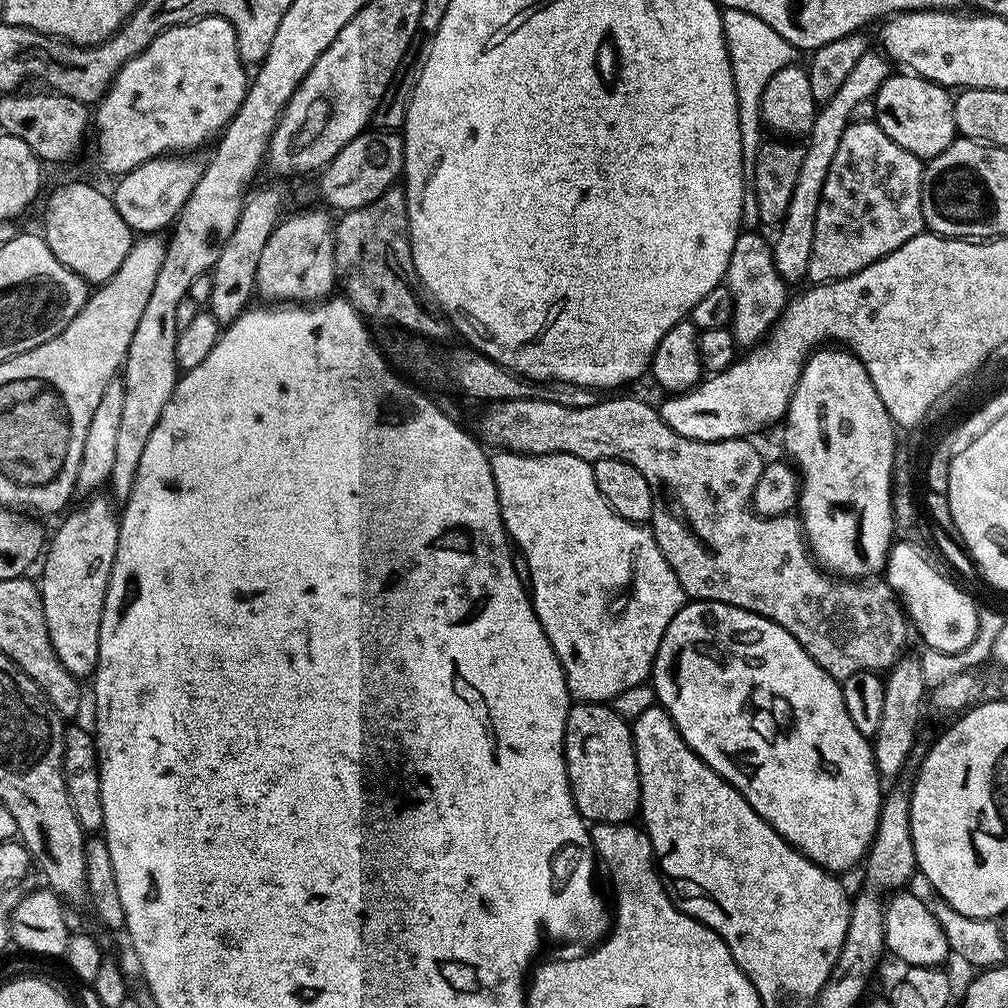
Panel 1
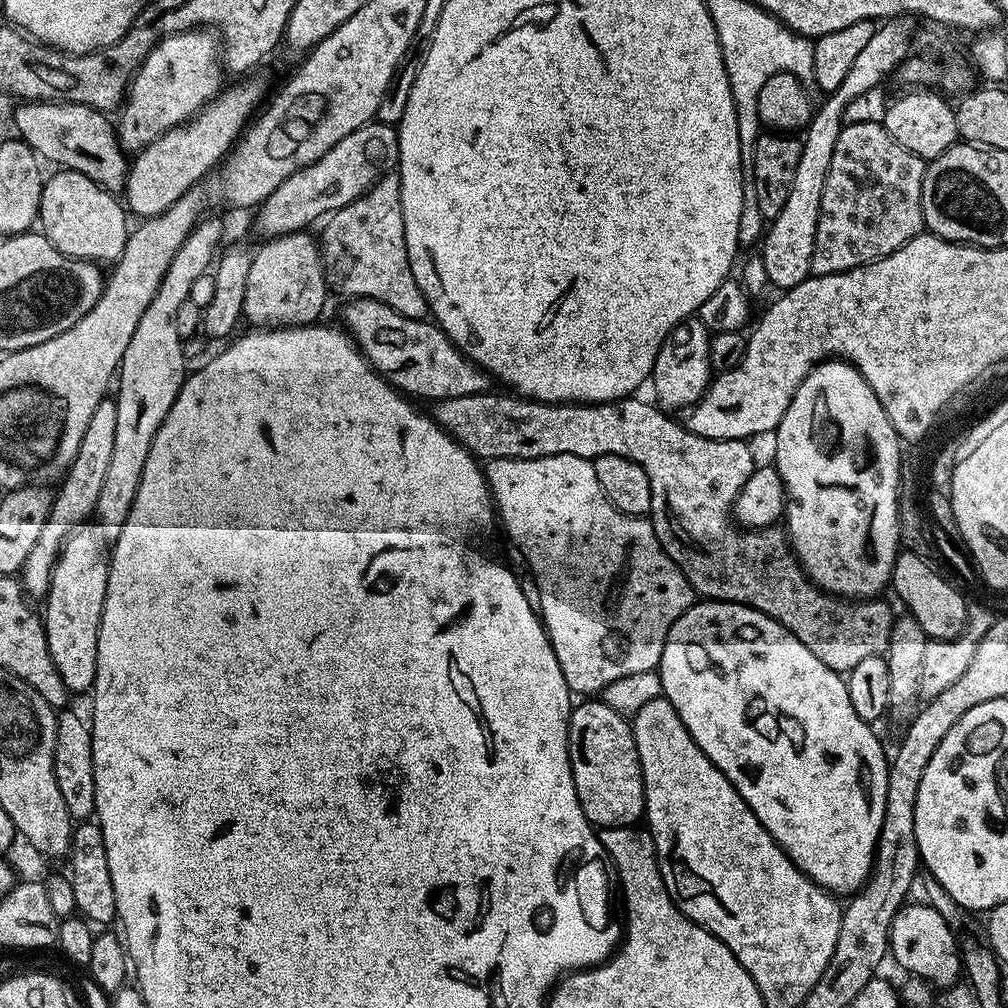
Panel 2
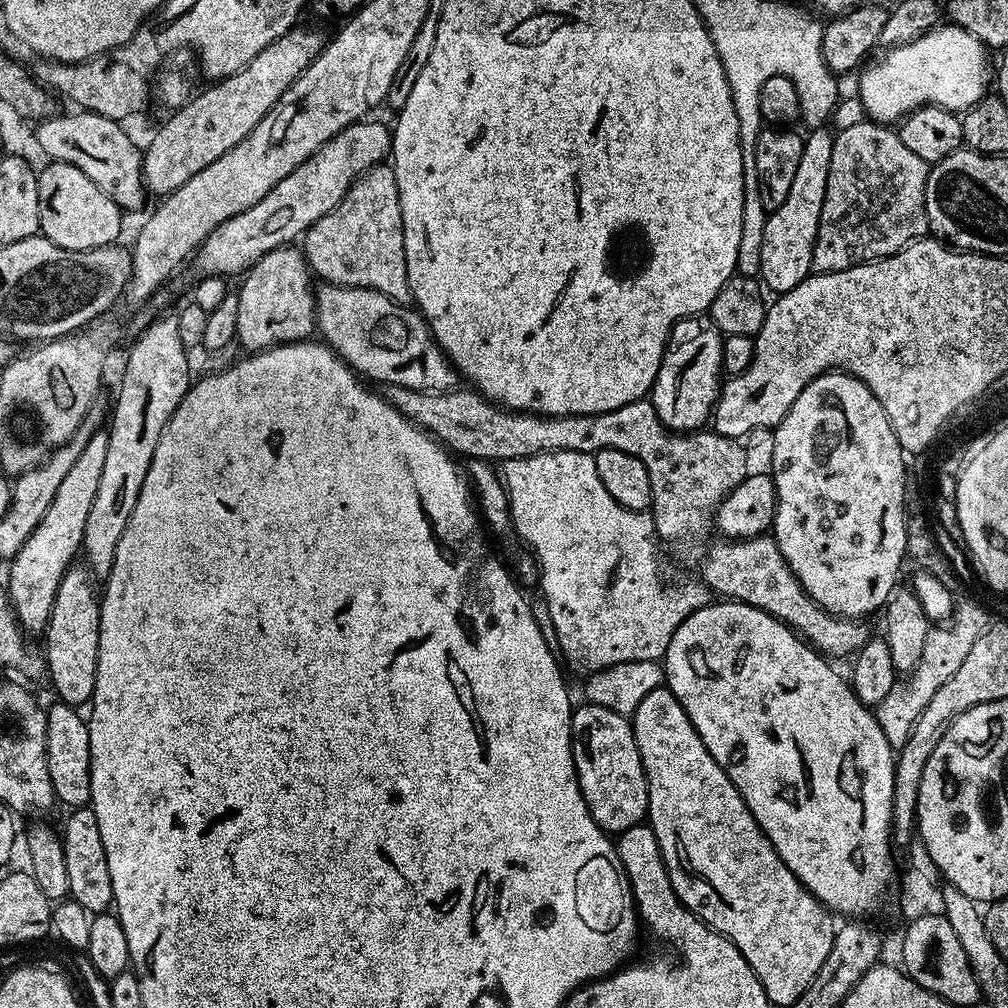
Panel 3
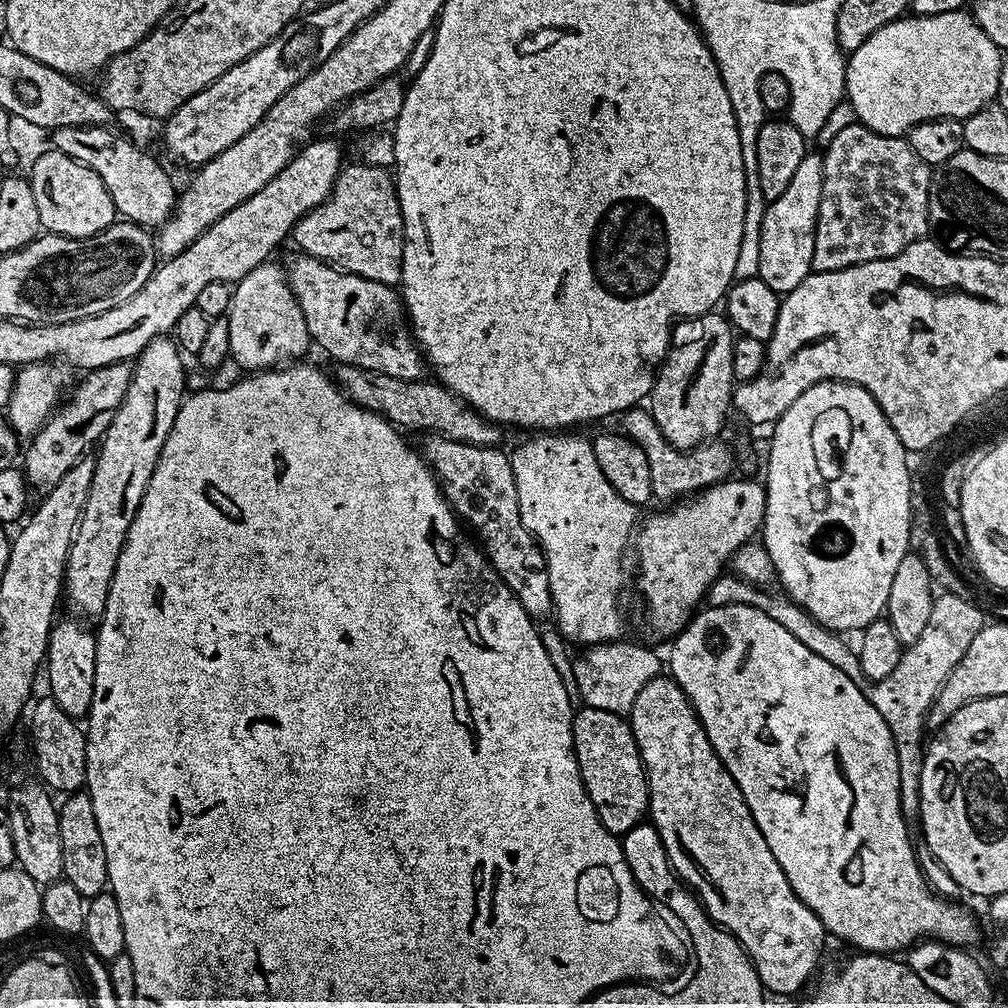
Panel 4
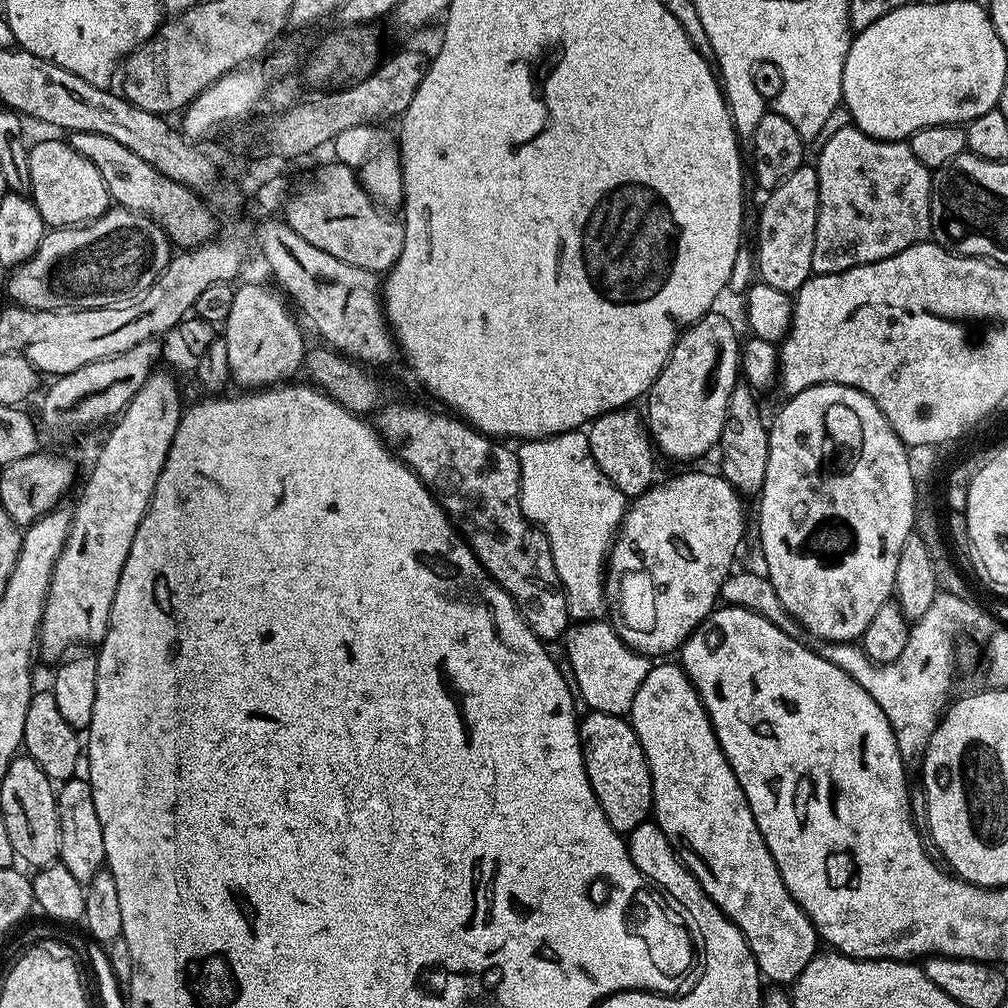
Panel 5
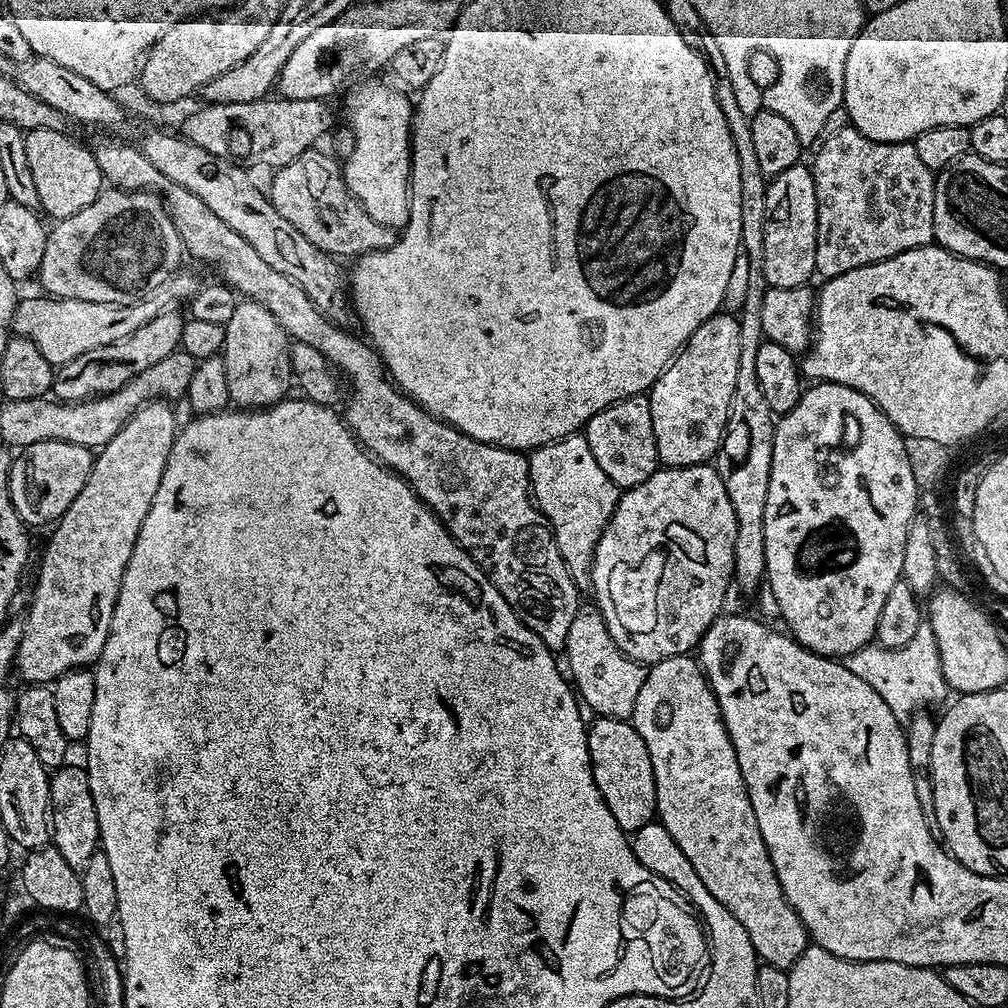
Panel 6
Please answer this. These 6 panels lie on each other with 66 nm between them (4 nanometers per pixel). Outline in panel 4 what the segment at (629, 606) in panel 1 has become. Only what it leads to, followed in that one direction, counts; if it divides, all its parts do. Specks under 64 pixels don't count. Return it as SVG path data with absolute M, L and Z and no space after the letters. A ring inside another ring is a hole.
M536 434L533 440L520 444L516 449L511 449L510 459L514 470L514 486L518 490L518 514L522 518L522 526L530 530L530 534L544 551L544 565L550 578L550 594L552 595L552 611L554 621L560 627L560 632L568 640L573 640L579 646L591 646L593 644L611 644L621 639L620 631L624 628L624 620L620 617L620 591L624 588L624 551L629 551L630 541L638 528L636 520L637 505L626 502L610 482L606 482L606 474L598 466L598 458L594 458L592 440L583 440L580 436L568 436L572 434ZM721 574L721 576L708 587L706 597L707 607L717 608L718 606L726 606L727 604L741 604L742 606L754 606L758 610L762 610L770 618L774 618L774 622L778 622L778 626L783 626L786 630L790 630L790 634L794 634L794 638L798 638L798 642L802 642L802 646L806 646L806 650L810 650L810 654L818 654L818 658L830 662L830 666L838 666L838 670L842 670L842 674L846 674L846 678L860 682L864 680L862 674L862 666L860 665L860 657L857 649L847 644L845 637L839 632L831 632L829 628L823 628L817 620L813 618L809 612L805 612L793 600L780 594L777 596L767 596L763 587L751 584L742 579L741 576L735 574Z

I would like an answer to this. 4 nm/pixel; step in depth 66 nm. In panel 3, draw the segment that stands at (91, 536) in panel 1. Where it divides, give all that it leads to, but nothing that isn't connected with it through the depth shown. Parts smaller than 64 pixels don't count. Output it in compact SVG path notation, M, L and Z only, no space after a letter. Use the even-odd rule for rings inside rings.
M73 566L62 578L58 586L58 594L54 598L54 610L50 610L48 626L43 633L42 651L46 661L46 676L52 679L52 688L59 699L73 706L87 705L94 694L96 675L98 674L98 638L100 637L100 600L98 592L92 589L93 581L83 567Z

